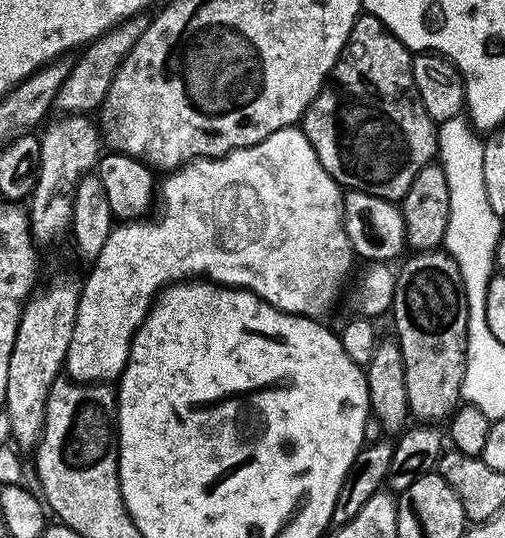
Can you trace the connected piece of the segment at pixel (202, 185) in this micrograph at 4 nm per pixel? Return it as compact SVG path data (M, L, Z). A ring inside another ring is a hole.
M292 126L282 128L269 138L257 142L248 148L238 148L224 156L204 156L202 160L191 160L181 168L168 171L164 180L161 180L161 199L159 204L159 217L156 220L148 218L136 218L126 222L119 222L112 227L109 238L105 238L105 246L101 246L101 254L90 265L91 273L87 281L82 281L79 290L79 305L77 306L77 322L73 326L73 342L69 342L67 351L67 363L65 372L70 379L78 380L81 384L93 384L96 382L115 382L125 370L129 350L141 322L151 310L156 296L172 282L186 282L192 278L206 277L210 283L221 284L229 288L244 288L253 294L257 294L265 302L282 312L294 312L297 316L310 316L323 318L323 315L335 304L347 275L351 272L351 260L353 253L351 243L345 234L343 225L343 197L339 192L339 184L334 175L327 171L325 166L317 158L309 138L305 138L302 127Z

